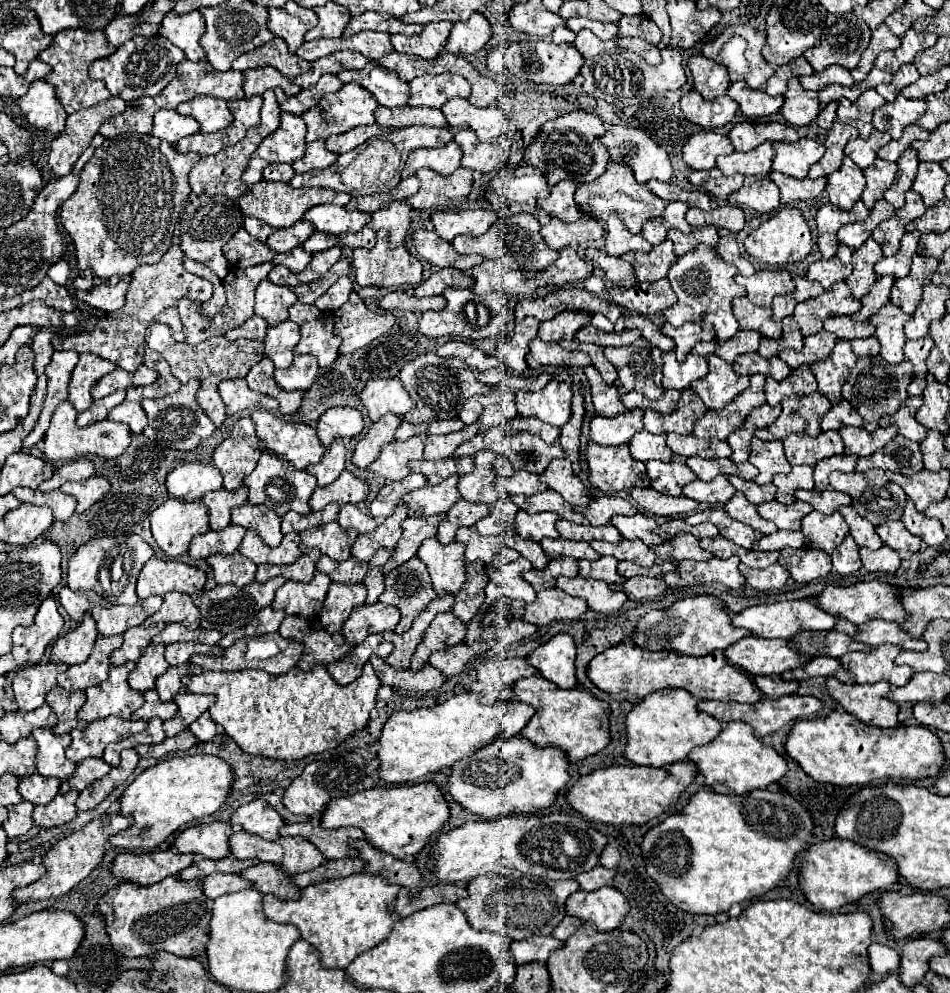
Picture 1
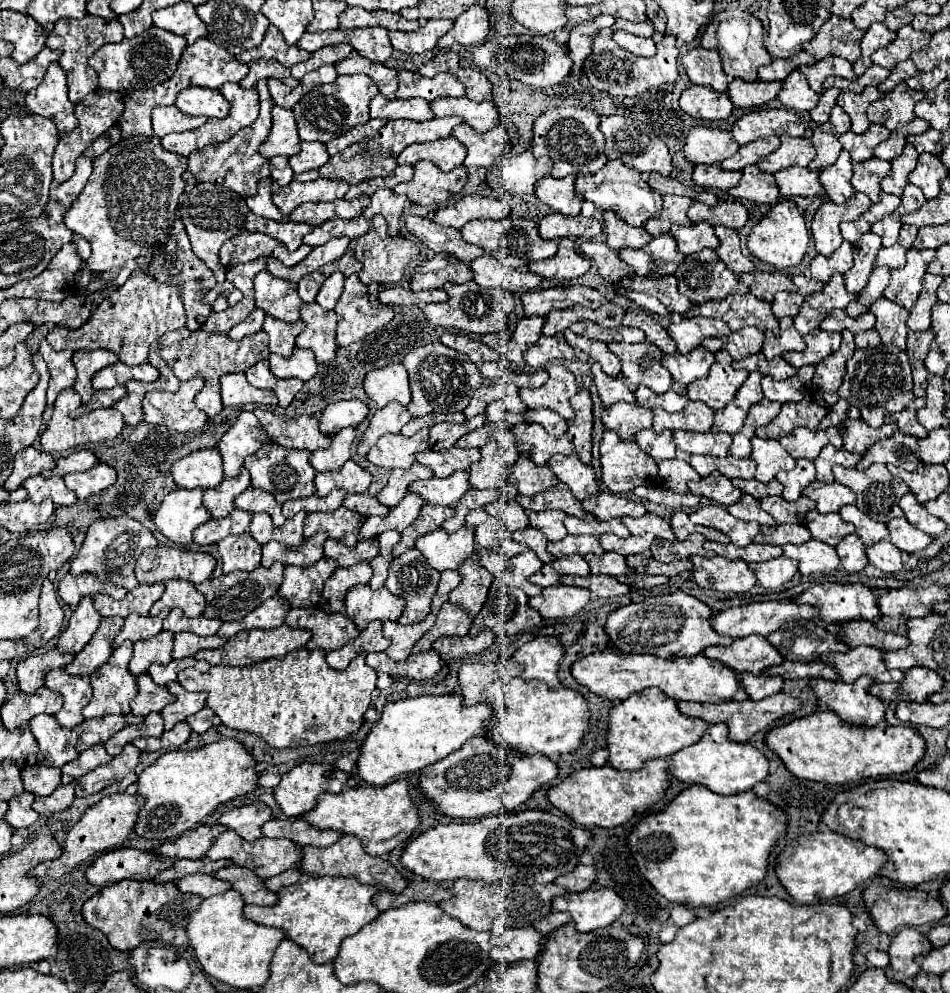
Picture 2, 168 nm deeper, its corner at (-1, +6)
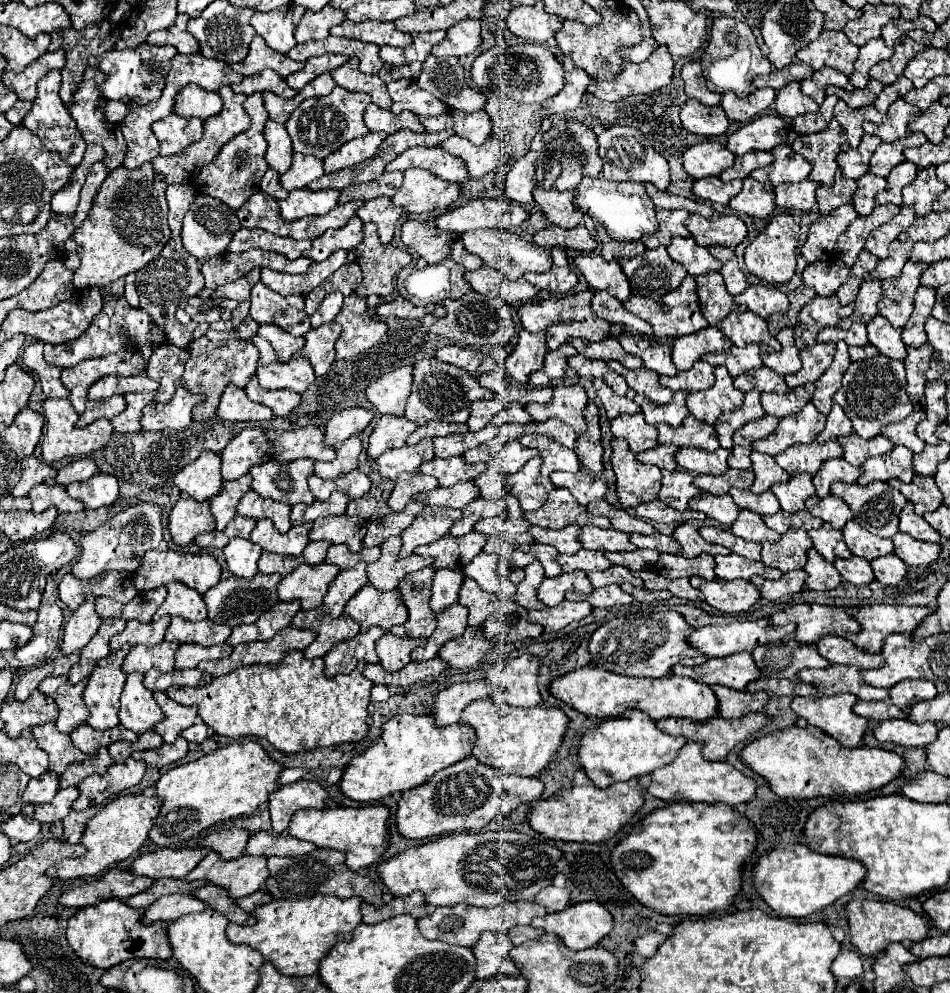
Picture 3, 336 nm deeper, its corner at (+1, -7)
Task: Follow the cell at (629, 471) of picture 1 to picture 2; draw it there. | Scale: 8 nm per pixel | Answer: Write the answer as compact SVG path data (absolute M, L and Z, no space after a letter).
M604 431L600 441L602 483L612 493L628 493L638 485L652 483L658 473L656 461L642 453L634 441L620 441L616 431Z

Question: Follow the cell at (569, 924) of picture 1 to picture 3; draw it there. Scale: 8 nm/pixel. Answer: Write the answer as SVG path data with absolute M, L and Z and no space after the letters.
M514 926L514 928L510 928L506 934L508 934L508 938L510 938L510 942L512 942L514 946L520 946L520 944L524 944L524 942L528 942L528 940L540 938L544 932L540 932L538 928L532 928L532 926Z

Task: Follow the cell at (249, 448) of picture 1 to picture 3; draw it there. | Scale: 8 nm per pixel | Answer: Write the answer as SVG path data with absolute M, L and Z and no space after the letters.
M246 428L222 450L222 478L236 480L248 474L250 466L272 460L274 450L264 428Z

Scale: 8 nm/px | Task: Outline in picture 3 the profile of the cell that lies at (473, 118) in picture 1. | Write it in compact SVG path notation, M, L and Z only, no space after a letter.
M446 110L440 116L418 116L420 124L426 128L426 132L440 132L446 128L452 128L458 136L470 140L472 144L480 146L492 134L492 120L484 110L464 114L460 110Z

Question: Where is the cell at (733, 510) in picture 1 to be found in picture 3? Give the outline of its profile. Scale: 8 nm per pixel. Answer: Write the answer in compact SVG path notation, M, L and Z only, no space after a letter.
M742 510L736 518L736 522L730 526L730 532L738 538L752 540L752 542L778 542L780 534L770 530L762 516L752 510Z

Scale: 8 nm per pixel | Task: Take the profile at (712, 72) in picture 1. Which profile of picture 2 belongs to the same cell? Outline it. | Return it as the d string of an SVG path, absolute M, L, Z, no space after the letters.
M696 47L682 57L682 63L690 77L690 83L710 87L714 91L726 91L728 77L722 69L722 59L718 51L706 51L702 47Z

